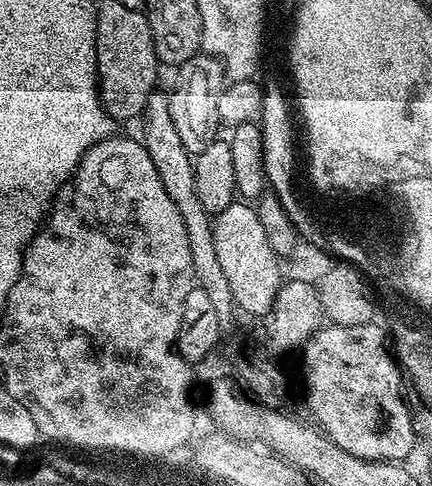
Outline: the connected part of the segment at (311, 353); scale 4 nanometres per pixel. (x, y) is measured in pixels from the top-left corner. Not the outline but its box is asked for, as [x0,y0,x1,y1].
[302,324,413,462]

